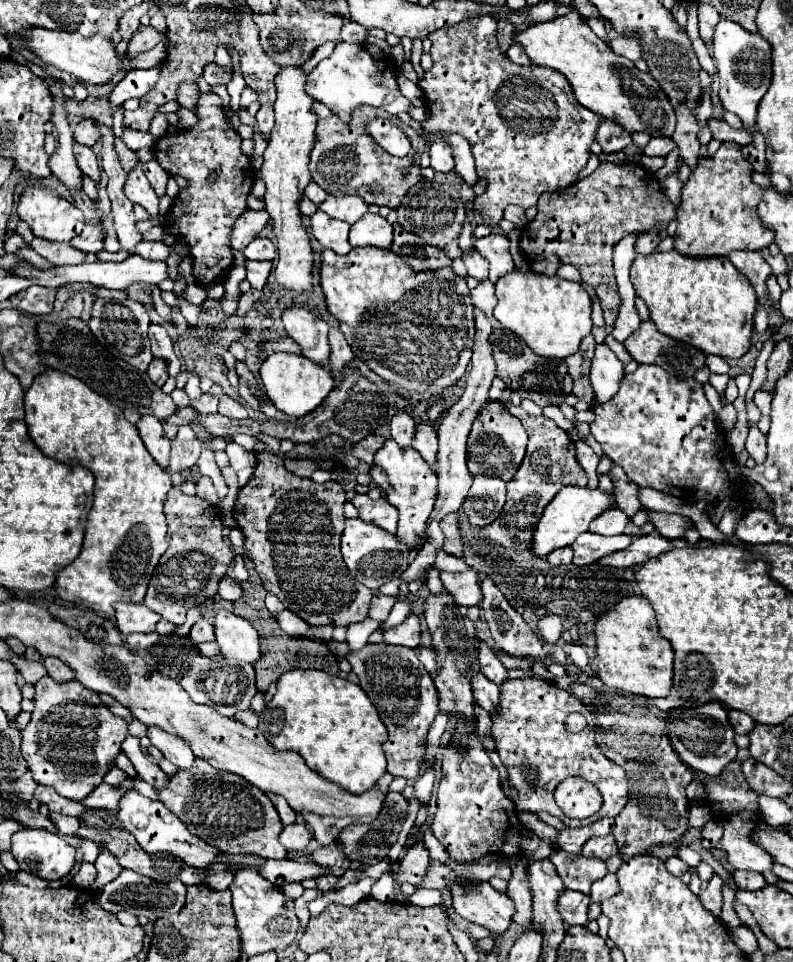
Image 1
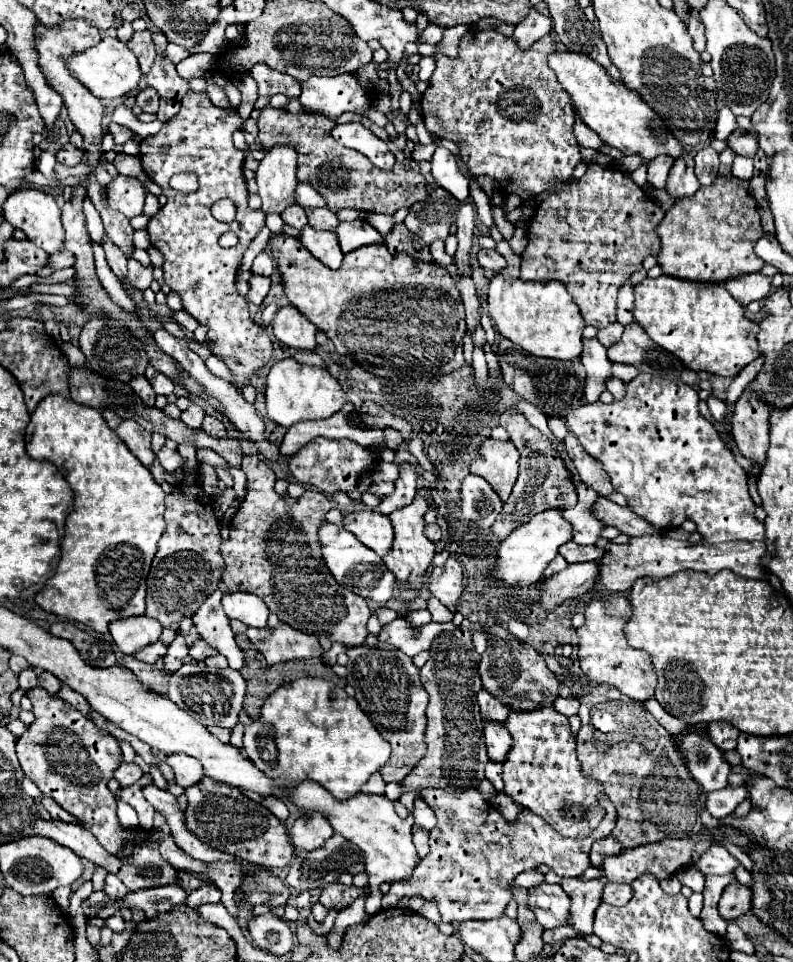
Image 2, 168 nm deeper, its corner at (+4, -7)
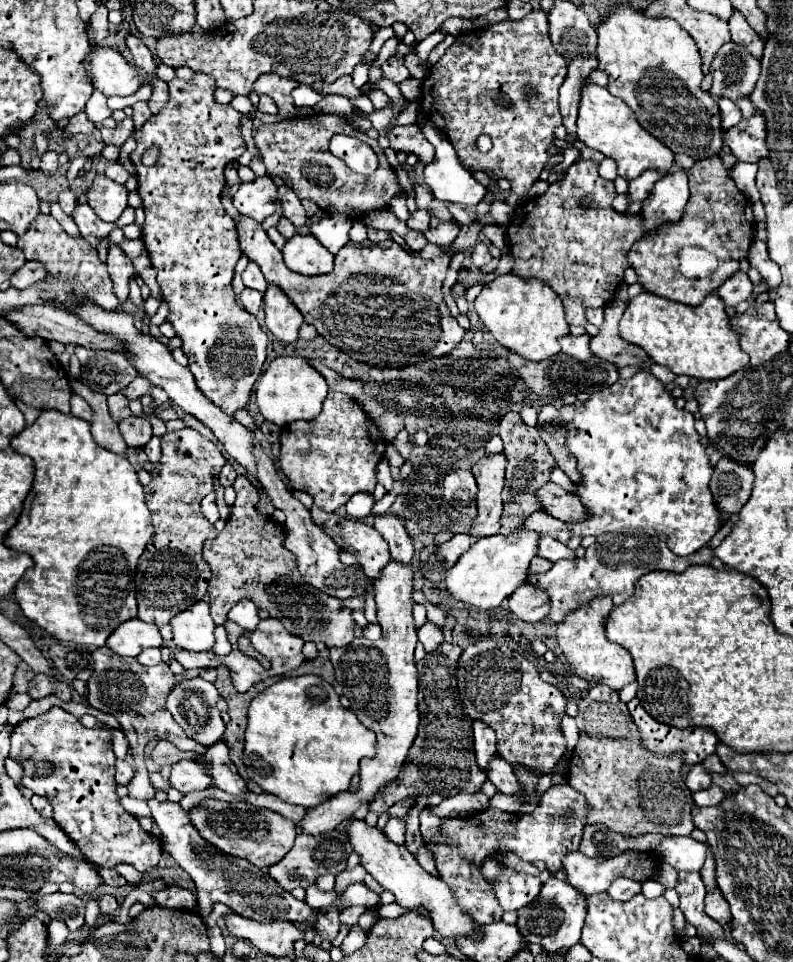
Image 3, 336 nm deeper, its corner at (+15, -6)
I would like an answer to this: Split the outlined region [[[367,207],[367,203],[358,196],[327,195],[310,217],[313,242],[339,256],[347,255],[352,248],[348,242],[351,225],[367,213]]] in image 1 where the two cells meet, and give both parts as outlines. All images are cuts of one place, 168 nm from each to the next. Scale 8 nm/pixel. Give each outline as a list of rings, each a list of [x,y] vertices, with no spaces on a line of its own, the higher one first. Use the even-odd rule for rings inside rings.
[[[327,195],[326,200],[317,205],[319,210],[331,218],[347,222],[350,225],[359,221],[359,218],[367,213],[367,207],[367,203],[358,196],[335,197]]]
[[[319,209],[310,218],[310,231],[313,234],[313,242],[318,243],[322,248],[329,248],[339,256],[347,255],[350,252],[352,248],[348,242],[350,224],[335,220],[335,218],[331,218]]]

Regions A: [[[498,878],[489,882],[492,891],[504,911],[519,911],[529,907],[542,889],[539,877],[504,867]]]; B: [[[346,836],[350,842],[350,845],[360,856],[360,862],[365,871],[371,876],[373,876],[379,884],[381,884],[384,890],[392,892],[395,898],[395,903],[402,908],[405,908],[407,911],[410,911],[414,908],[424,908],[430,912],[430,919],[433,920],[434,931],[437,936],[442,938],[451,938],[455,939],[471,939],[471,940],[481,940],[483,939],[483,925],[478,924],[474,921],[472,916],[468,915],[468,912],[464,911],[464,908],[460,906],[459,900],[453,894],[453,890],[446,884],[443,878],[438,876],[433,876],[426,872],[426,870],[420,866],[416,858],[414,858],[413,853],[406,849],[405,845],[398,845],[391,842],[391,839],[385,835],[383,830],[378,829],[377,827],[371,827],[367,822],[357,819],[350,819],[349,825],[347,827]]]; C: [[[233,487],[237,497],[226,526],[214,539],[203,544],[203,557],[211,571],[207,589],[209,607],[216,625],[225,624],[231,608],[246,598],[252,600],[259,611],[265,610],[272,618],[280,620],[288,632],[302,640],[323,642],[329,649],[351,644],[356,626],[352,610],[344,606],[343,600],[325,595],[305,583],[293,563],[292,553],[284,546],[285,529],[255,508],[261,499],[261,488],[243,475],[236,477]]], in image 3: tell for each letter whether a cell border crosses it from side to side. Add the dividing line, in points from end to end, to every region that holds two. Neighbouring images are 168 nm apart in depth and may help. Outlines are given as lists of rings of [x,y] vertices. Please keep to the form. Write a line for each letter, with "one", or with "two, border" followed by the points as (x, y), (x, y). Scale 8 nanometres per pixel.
A: one
B: one
C: one

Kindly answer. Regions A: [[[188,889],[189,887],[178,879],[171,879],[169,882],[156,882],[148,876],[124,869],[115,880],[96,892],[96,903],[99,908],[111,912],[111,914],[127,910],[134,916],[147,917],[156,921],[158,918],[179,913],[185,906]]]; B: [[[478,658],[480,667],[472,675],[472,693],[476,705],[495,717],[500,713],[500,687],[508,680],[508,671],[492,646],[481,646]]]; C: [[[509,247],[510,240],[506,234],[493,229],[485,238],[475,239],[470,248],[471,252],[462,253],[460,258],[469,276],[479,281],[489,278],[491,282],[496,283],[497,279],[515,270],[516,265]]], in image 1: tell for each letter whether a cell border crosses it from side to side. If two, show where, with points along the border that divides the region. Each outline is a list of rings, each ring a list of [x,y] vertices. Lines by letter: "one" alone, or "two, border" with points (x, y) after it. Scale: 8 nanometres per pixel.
A: one
B: two, border (478, 670), (489, 678), (500, 686)
C: two, border (473, 245), (487, 261), (488, 277)

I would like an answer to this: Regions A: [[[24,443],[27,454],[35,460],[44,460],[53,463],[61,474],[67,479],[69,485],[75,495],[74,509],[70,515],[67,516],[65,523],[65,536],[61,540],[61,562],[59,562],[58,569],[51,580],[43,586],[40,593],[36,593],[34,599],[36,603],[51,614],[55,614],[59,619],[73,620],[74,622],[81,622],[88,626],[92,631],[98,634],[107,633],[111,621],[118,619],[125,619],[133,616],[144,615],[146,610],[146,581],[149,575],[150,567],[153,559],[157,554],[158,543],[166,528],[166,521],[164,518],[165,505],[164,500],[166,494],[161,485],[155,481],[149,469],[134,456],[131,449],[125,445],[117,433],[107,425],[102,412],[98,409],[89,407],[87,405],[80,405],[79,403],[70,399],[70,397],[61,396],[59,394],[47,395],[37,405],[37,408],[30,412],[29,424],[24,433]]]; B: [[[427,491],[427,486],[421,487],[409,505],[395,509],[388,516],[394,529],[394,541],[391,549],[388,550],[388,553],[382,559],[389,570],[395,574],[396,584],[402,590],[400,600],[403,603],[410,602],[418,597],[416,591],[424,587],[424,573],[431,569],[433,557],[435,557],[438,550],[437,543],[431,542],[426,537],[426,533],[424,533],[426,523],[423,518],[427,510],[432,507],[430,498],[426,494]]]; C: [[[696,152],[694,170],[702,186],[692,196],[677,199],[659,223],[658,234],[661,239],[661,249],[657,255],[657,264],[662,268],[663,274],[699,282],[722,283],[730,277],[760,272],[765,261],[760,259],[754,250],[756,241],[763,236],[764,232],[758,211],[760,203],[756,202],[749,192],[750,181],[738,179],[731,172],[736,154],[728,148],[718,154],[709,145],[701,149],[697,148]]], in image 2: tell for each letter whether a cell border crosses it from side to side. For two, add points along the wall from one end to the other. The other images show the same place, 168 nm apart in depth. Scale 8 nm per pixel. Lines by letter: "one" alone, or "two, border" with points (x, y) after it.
A: one
B: one
C: two, border (719, 154), (719, 166), (716, 177), (710, 184), (702, 186)

